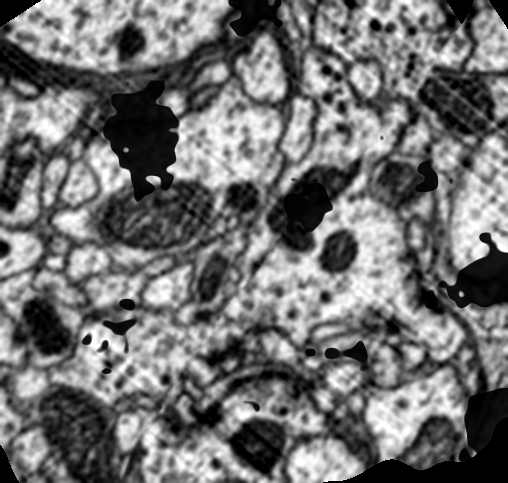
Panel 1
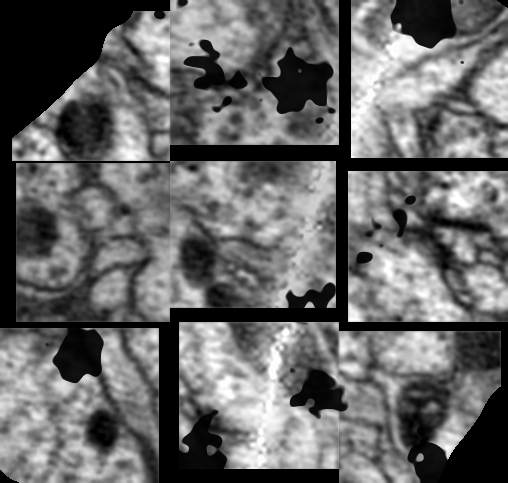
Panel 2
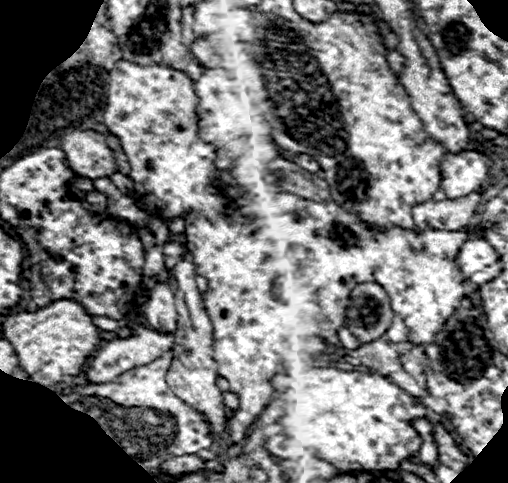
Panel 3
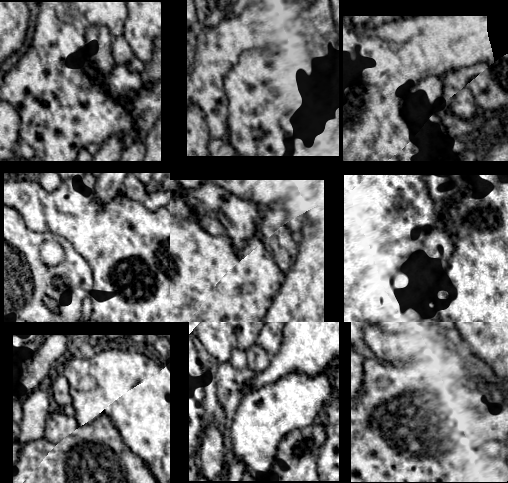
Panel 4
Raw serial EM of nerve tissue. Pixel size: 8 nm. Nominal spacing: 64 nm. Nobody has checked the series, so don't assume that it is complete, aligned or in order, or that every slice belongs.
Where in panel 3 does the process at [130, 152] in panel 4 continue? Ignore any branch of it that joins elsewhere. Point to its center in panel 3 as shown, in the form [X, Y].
[173, 250]

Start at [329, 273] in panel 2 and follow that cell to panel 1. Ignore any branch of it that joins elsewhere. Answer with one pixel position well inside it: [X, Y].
[113, 290]

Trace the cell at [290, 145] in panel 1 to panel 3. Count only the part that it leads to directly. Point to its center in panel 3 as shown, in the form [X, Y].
[448, 215]

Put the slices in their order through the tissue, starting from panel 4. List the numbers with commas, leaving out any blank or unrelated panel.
4, 2, 3, 1

